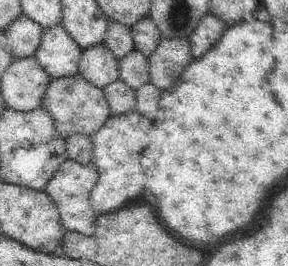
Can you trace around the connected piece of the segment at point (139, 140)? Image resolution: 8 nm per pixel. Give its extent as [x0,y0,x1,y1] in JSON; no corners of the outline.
[89,110,150,216]

